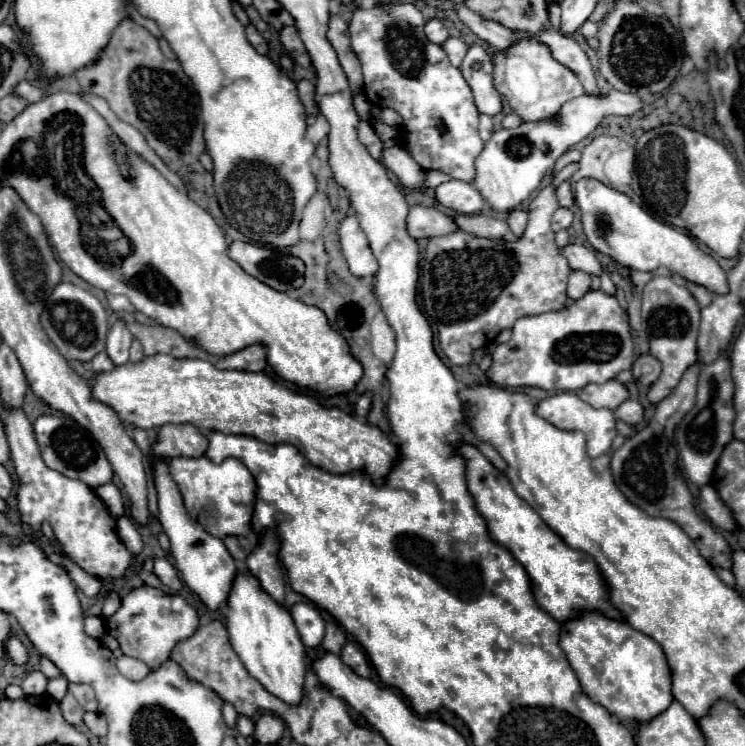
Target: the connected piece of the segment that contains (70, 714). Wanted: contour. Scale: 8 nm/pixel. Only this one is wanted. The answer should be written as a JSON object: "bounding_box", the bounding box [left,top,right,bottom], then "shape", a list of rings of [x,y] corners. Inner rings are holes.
{"bounding_box":[61,694,85,726],"shape":[[[67,694],[67,696],[61,700],[61,712],[63,712],[63,716],[65,716],[65,720],[67,720],[69,724],[75,724],[75,726],[83,724],[83,714],[85,714],[85,710],[79,708],[77,700],[75,700],[71,694]]]}

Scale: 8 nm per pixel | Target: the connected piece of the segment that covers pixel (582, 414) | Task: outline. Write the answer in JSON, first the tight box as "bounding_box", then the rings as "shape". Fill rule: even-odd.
{"bounding_box":[537,392,617,458],"shape":[[[559,392],[559,394],[553,394],[545,400],[541,400],[537,404],[537,414],[543,416],[545,420],[549,420],[553,426],[557,426],[561,430],[581,430],[581,432],[585,432],[587,434],[587,454],[591,458],[609,452],[611,444],[617,436],[617,422],[615,422],[613,412],[607,410],[607,408],[589,406],[575,392]]]}

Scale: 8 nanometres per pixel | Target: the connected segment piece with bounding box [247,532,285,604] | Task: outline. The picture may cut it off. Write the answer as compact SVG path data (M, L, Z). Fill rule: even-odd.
M273 532L263 534L259 546L247 558L247 572L259 580L261 588L277 604L283 604L285 582L283 582L283 570L277 558L277 550L279 550L279 540L275 538L275 534Z

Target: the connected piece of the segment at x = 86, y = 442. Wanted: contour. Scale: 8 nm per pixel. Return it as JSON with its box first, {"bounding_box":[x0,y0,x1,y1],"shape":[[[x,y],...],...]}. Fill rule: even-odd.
{"bounding_box":[33,414,113,490],"shape":[[[53,414],[39,416],[33,422],[33,430],[35,430],[39,450],[41,450],[41,458],[51,470],[55,470],[55,472],[59,472],[59,474],[63,474],[67,478],[77,478],[77,480],[85,482],[93,490],[111,482],[113,470],[111,470],[111,464],[109,464],[103,448],[75,420],[65,418],[65,416],[53,416]]]}

